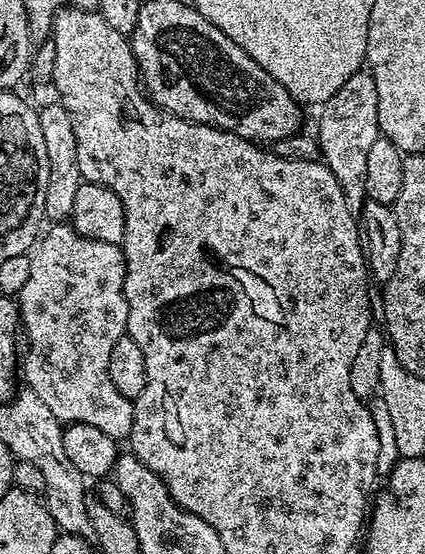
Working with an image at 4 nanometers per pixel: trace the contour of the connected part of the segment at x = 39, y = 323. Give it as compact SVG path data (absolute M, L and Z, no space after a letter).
M56 222L51 225L52 229L45 231L39 237L38 243L31 249L30 257L32 261L27 261L27 268L30 270L30 278L26 278L26 286L18 289L18 307L20 310L19 323L22 325L22 332L28 335L28 357L22 360L22 380L27 387L34 393L38 394L38 398L42 398L42 402L46 402L50 414L54 414L54 418L69 424L85 424L86 426L98 426L98 430L102 430L102 434L110 434L110 438L114 438L118 442L124 442L131 437L132 427L134 426L134 410L136 409L133 401L127 400L122 394L118 394L118 389L114 386L114 382L110 382L110 350L114 350L114 342L118 342L118 338L122 338L128 331L128 306L126 304L126 294L124 293L124 249L119 244L107 244L106 242L98 242L86 238L82 234L75 232L68 222Z

